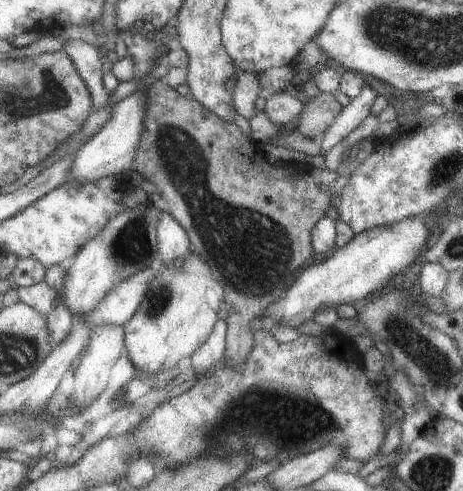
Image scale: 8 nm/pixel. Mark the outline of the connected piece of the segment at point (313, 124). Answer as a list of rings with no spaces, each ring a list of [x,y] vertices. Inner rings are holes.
[[[319,93],[317,97],[313,97],[311,101],[305,103],[303,111],[301,111],[301,119],[295,127],[297,129],[309,129],[307,139],[311,141],[319,141],[325,133],[325,129],[335,121],[335,117],[341,113],[341,105],[335,101],[333,95],[329,93]]]

